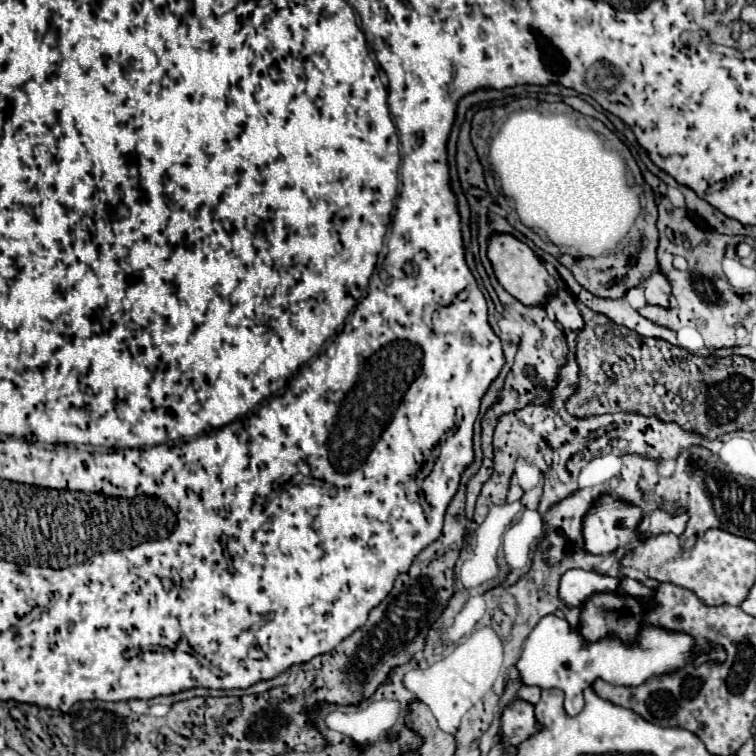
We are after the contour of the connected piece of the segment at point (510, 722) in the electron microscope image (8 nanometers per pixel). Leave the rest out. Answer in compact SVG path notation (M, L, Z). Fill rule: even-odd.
M514 700L514 706L504 710L502 714L502 730L500 736L506 736L510 750L516 750L520 742L532 736L538 730L538 722L534 718L534 706L522 700Z

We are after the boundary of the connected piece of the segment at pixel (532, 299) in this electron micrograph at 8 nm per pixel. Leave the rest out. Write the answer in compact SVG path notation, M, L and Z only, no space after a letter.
M494 234L490 238L488 258L492 262L494 274L496 274L498 282L502 284L502 288L526 306L544 306L550 300L550 296L558 292L556 278L552 274L548 274L548 270L538 260L538 256L524 242L520 242L518 238L514 238L510 234Z

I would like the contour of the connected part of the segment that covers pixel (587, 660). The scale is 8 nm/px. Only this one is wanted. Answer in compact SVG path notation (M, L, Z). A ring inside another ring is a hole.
M544 616L524 642L524 650L516 668L522 674L524 684L540 688L558 688L564 692L564 710L568 716L576 716L582 706L582 690L592 686L596 678L602 678L614 686L638 686L650 676L676 670L690 660L692 638L680 632L668 632L664 628L642 628L636 646L626 646L616 638L604 638L588 644L576 630L568 628L568 622L556 616Z

